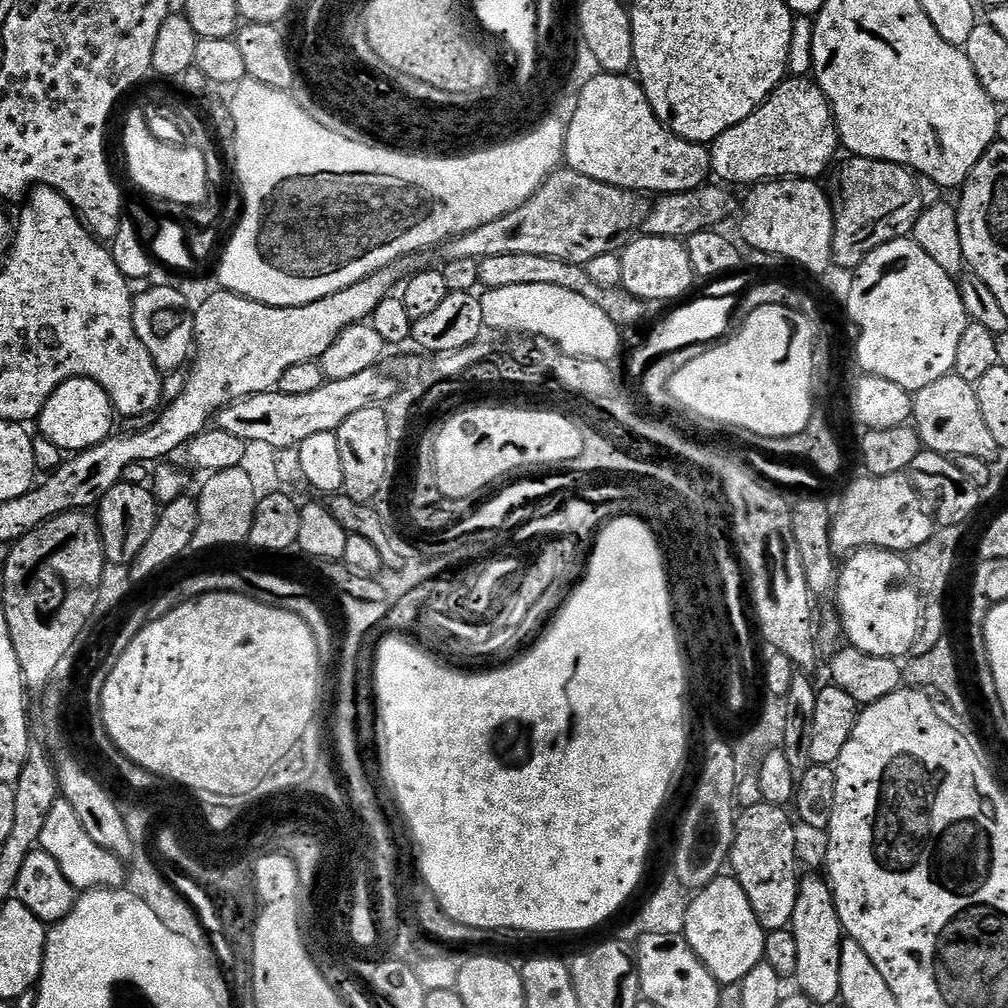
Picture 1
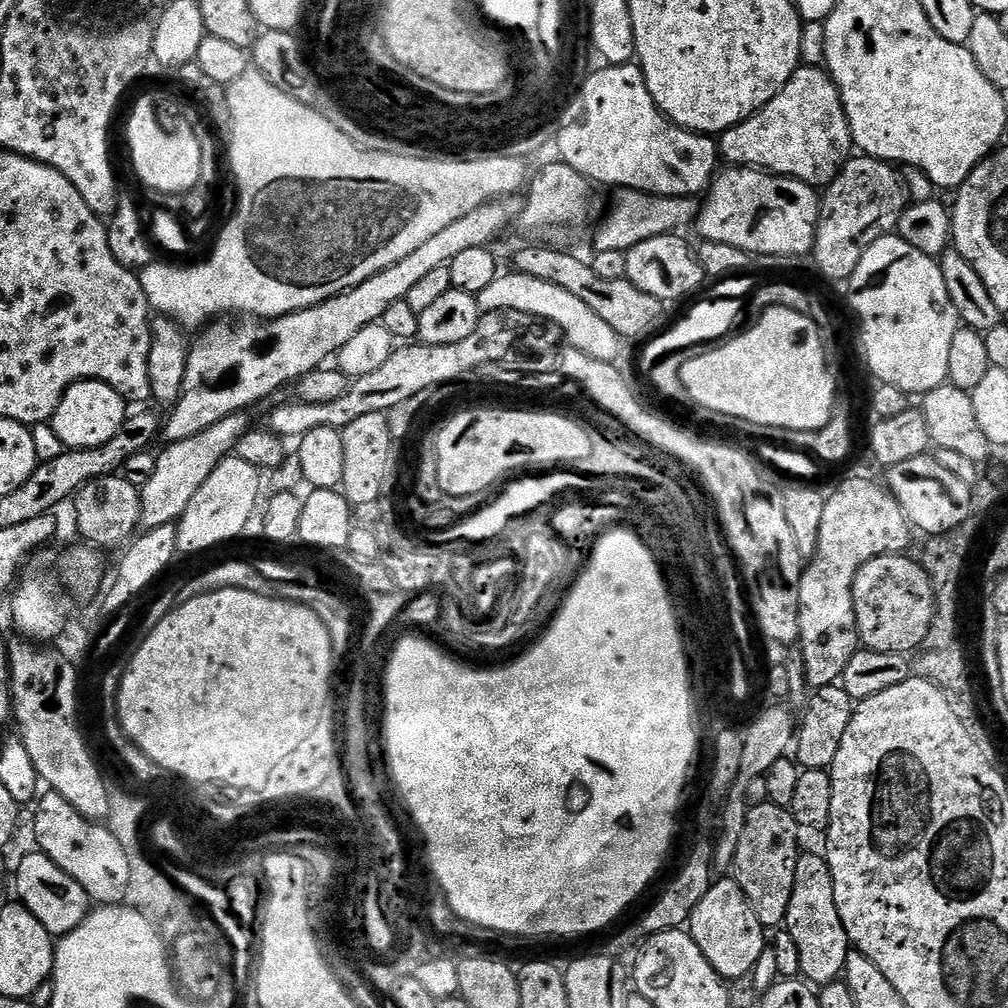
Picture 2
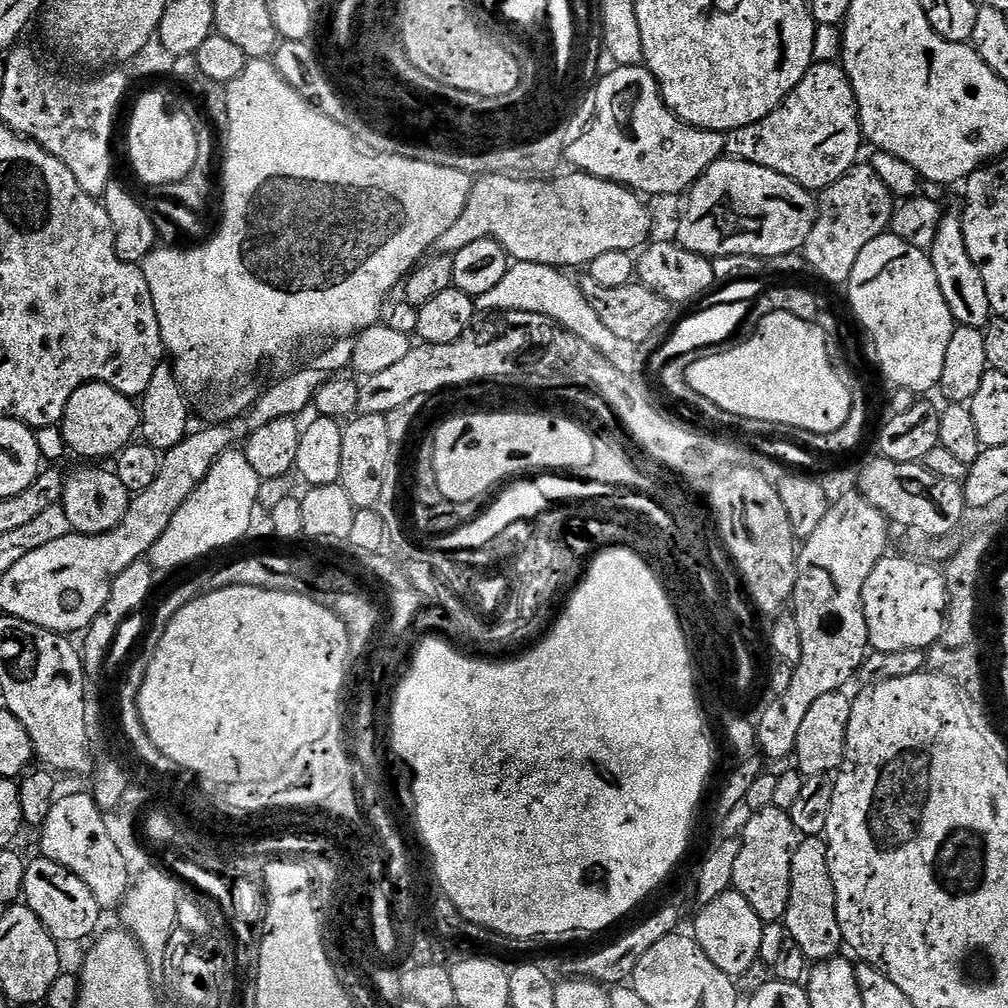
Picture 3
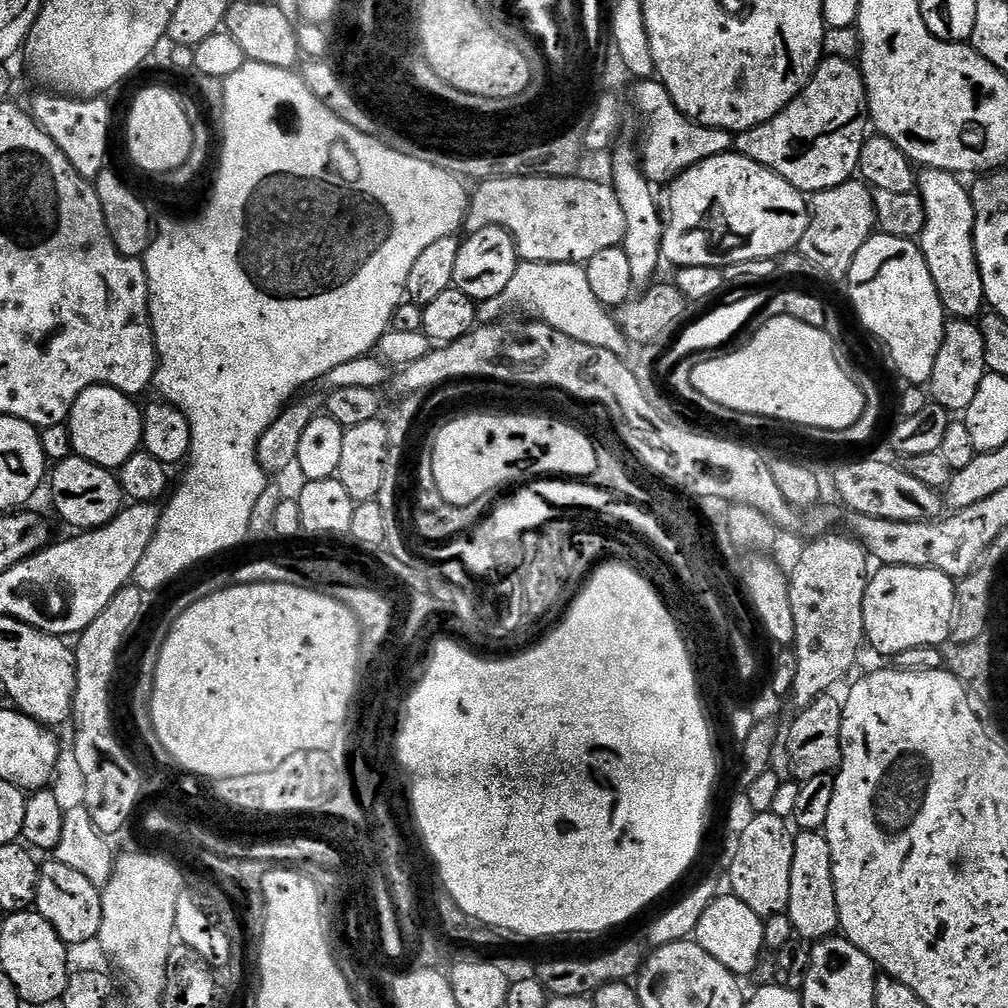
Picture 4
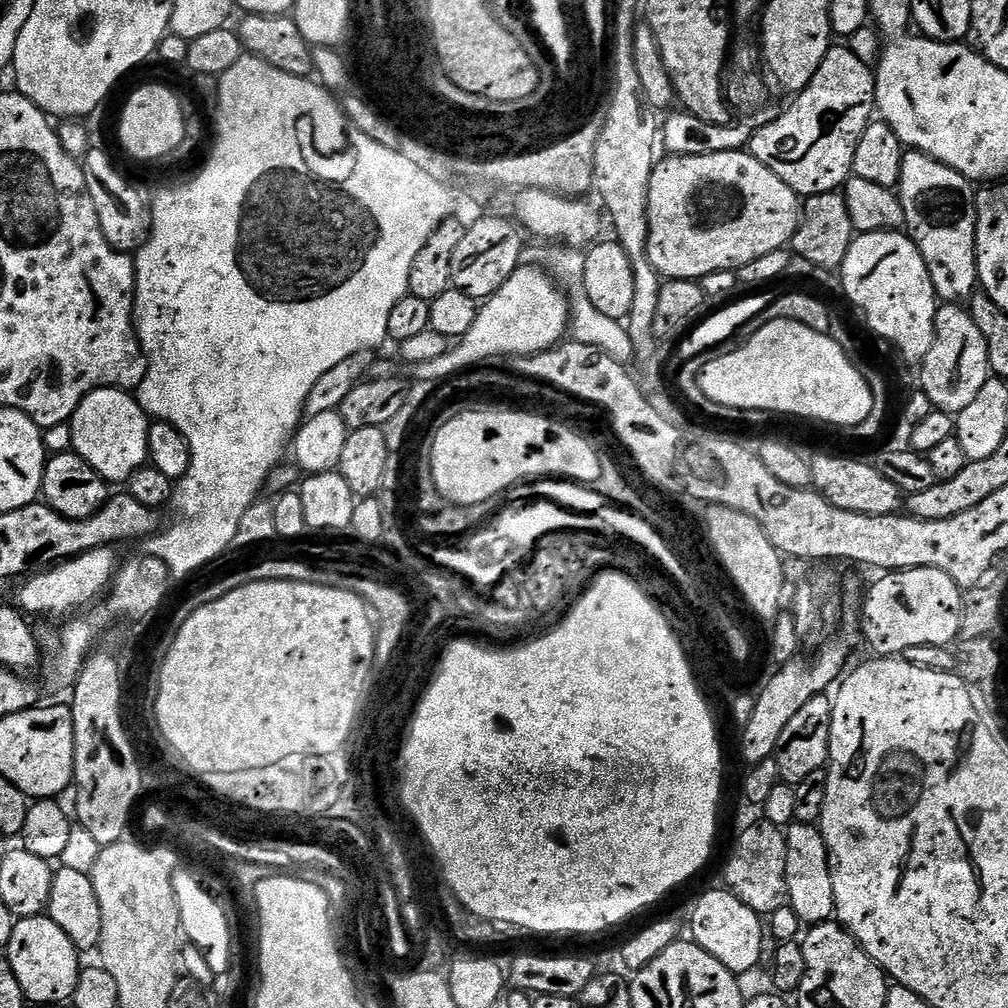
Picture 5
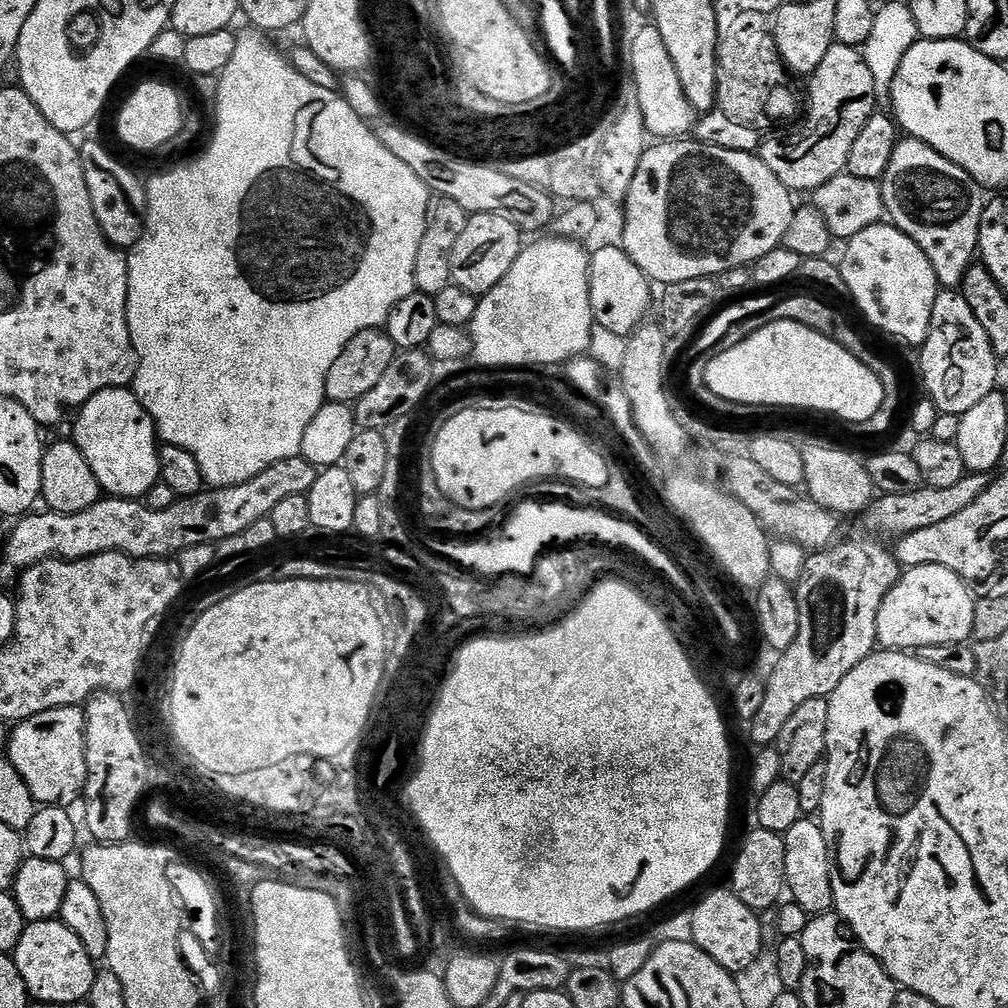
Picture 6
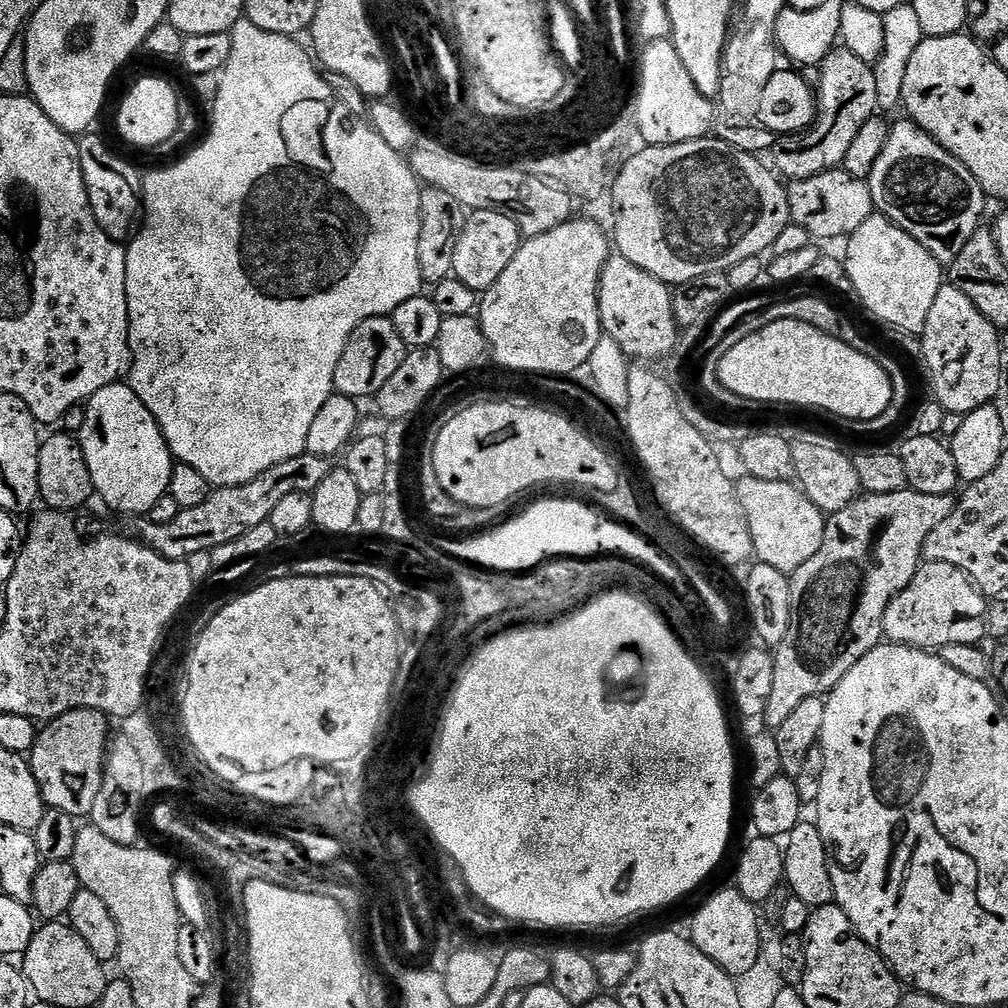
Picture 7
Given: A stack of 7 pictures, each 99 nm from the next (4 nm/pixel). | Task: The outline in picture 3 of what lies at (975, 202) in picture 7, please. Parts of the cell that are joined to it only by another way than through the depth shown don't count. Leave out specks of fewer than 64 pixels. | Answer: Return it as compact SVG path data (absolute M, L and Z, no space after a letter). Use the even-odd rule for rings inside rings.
M941 215L936 237L930 249L934 274L938 274L938 286L942 286L942 296L946 298L946 304L950 306L950 314L957 325L962 328L979 328L983 330L993 319L994 313L990 304L990 294L986 294L986 282L982 282L982 274L974 262L970 262L970 254L966 250L966 238L964 237L964 222L959 215Z

